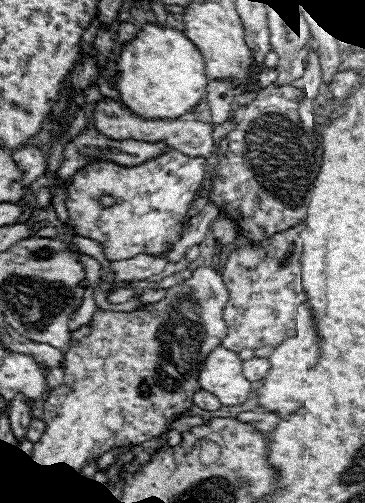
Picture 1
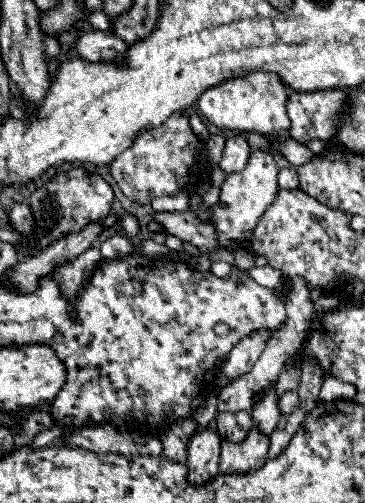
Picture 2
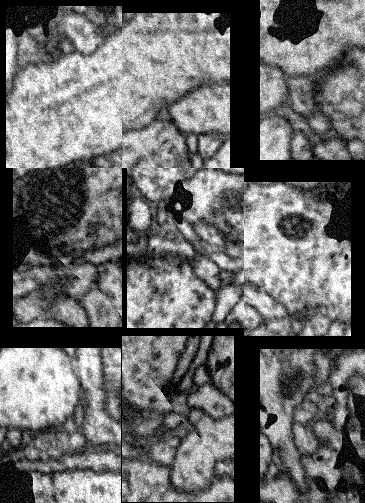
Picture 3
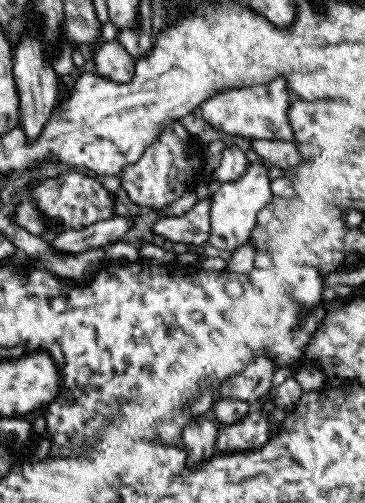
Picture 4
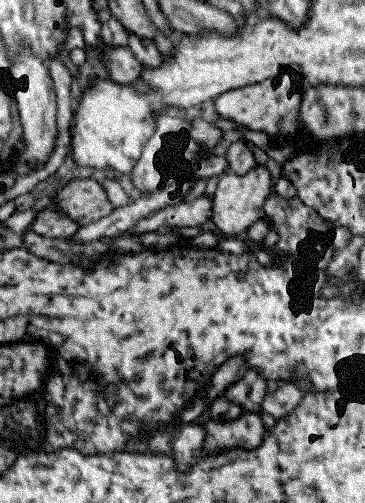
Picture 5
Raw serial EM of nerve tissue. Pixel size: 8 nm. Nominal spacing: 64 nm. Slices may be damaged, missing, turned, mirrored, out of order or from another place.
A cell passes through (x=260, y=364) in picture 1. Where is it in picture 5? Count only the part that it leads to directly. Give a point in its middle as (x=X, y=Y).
(x=240, y=158)

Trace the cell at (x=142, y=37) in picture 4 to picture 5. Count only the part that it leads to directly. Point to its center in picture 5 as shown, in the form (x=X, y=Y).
(x=147, y=53)

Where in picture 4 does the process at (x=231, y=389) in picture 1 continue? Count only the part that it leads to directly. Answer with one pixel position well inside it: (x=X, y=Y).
(x=234, y=210)

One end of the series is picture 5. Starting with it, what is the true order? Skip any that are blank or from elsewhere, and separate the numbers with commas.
5, 4, 2, 3, 1

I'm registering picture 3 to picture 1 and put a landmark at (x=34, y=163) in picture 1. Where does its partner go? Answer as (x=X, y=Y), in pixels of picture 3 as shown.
(x=164, y=447)

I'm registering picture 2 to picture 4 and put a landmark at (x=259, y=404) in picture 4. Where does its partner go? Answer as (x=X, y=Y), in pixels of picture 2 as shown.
(x=258, y=415)

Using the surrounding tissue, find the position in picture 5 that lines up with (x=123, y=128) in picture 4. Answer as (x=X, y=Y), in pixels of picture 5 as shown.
(x=124, y=123)

